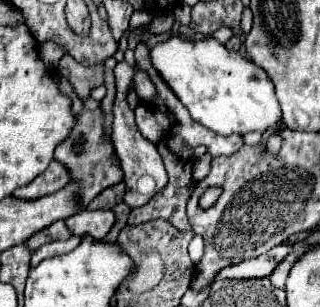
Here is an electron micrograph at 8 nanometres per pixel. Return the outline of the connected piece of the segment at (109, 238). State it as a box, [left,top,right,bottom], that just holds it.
[101,202,131,243]

